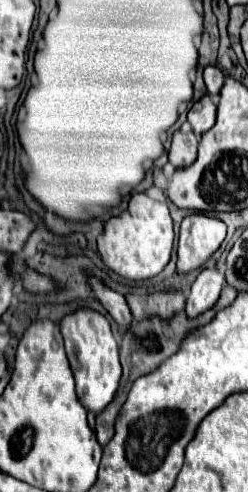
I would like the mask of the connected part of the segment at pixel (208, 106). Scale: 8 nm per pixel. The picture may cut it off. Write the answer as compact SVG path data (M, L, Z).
M210 95L200 97L192 105L192 109L188 111L188 121L192 123L192 129L194 133L198 133L198 137L216 123L216 105L212 103Z

